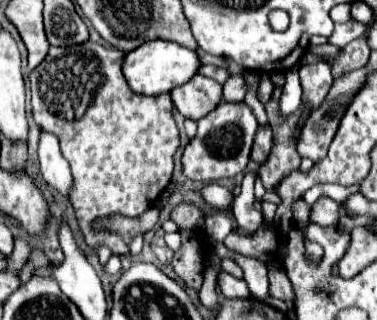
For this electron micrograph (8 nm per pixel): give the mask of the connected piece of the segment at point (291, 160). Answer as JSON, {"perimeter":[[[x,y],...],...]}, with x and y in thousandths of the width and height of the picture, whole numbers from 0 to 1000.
{"perimeter":[[[729,278],[724,309],[703,328],[714,384],[724,397],[724,416],[729,416],[729,434],[735,434],[708,509],[687,522],[687,553],[692,553],[708,597],[729,597],[729,578],[756,547],[767,547],[777,528],[793,528],[793,509],[798,509],[798,491],[793,491],[782,453],[772,447],[772,422],[782,409],[777,397],[793,378],[798,341],[788,353],[756,366],[756,372],[745,372],[740,366],[740,328],[735,328],[740,297],[745,297],[745,278]]]}

